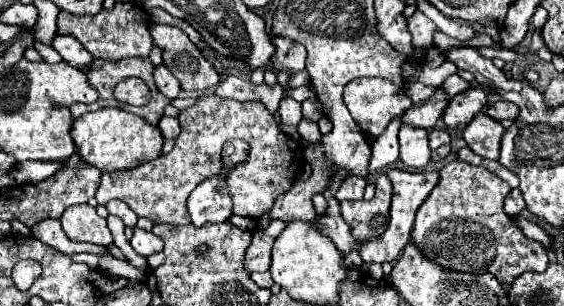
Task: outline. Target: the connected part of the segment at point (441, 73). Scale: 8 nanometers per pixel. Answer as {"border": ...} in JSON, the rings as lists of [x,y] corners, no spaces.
{"border":[[[445,61],[440,67],[435,69],[424,67],[418,81],[426,86],[437,87],[441,85],[447,77],[455,74],[457,70],[458,68],[454,63]]]}

